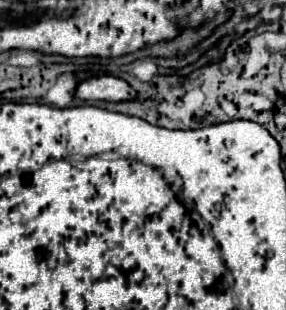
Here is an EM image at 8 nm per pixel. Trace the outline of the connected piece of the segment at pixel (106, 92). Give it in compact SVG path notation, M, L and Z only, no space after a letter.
M102 74L86 78L78 84L76 96L80 100L110 100L110 102L122 102L136 98L136 90L124 82L122 78Z

